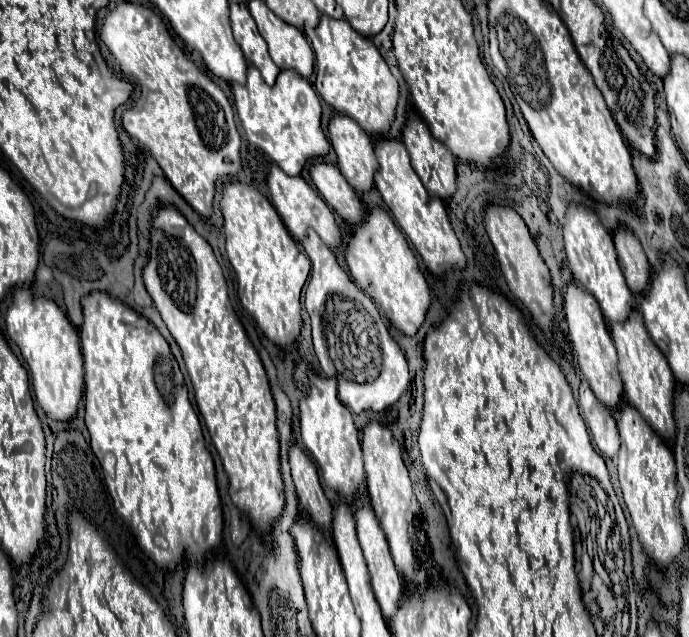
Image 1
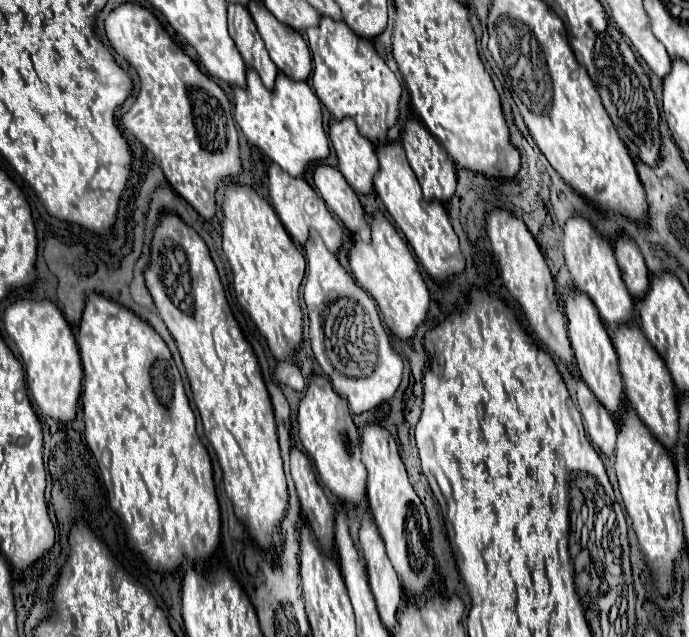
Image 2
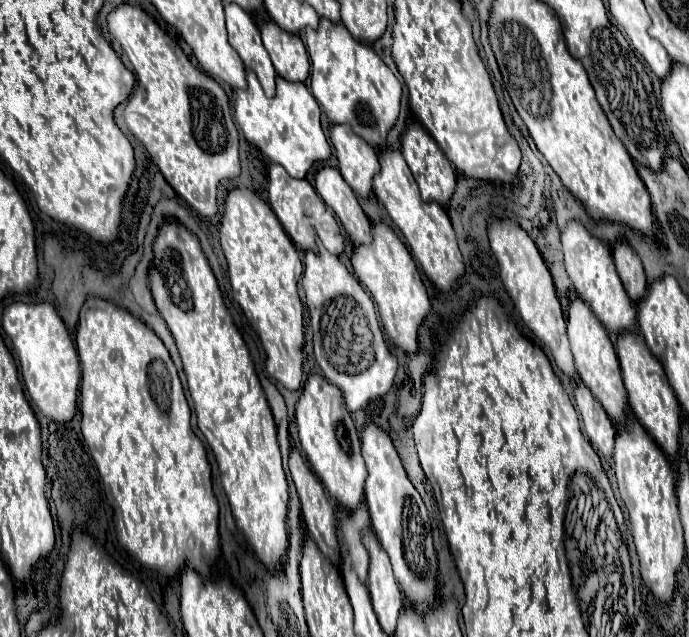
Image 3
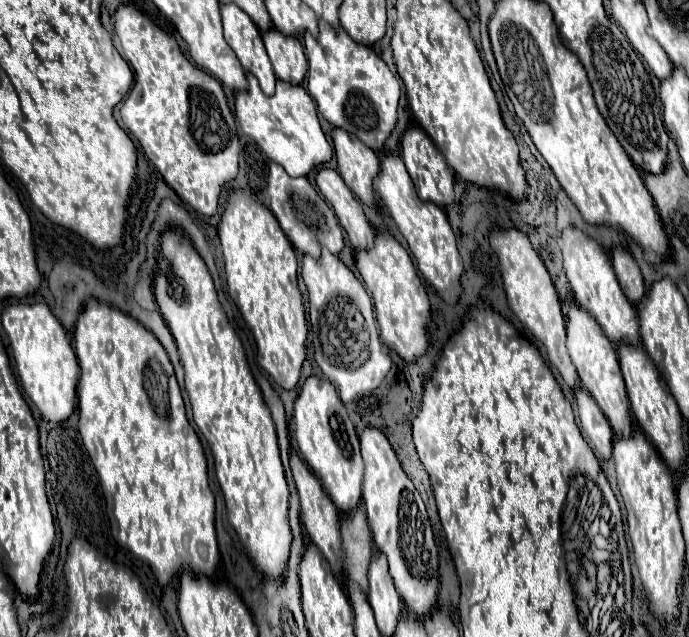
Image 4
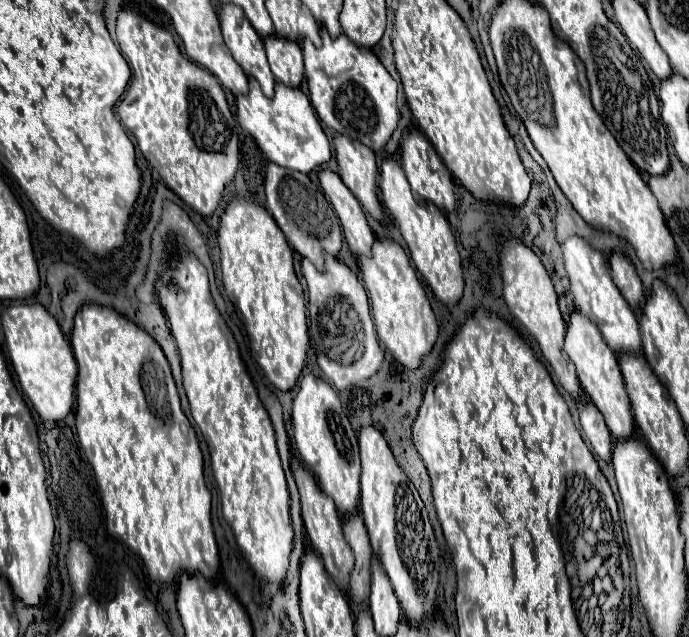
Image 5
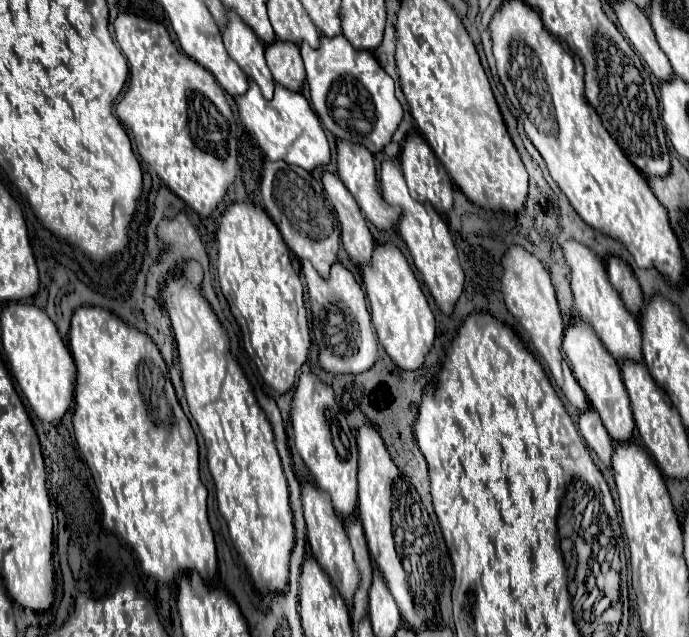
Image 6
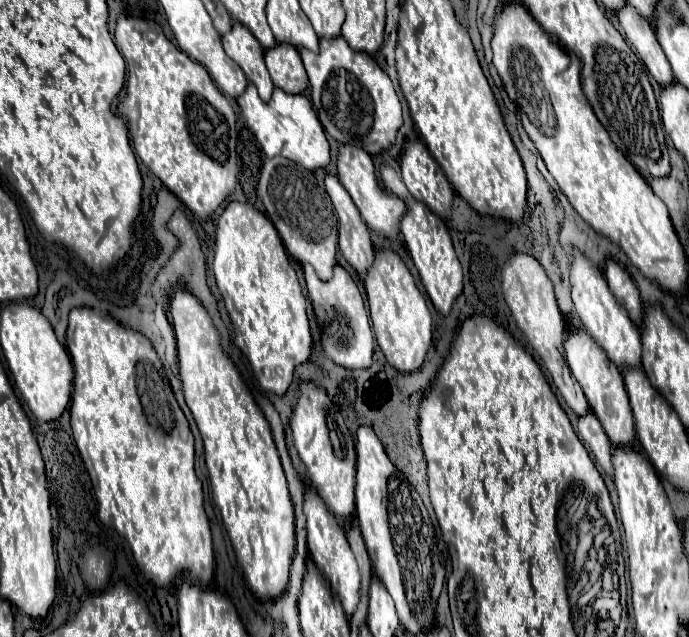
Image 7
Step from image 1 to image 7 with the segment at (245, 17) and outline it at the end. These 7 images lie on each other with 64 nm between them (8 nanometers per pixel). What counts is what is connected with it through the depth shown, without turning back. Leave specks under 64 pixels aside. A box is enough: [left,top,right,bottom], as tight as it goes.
[222,22,274,102]

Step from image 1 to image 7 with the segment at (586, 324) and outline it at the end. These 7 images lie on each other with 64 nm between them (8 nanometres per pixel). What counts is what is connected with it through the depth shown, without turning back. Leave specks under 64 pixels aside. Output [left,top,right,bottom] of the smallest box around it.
[564,330,636,446]

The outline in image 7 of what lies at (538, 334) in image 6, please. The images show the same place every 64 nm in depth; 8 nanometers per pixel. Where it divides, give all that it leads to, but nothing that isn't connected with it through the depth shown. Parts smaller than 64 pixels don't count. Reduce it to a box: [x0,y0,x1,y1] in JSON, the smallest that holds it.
[502,254,588,416]

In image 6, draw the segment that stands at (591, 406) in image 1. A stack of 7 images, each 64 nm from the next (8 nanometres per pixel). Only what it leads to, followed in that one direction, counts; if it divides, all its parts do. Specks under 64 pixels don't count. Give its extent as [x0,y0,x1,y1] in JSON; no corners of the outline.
[578,408,612,468]

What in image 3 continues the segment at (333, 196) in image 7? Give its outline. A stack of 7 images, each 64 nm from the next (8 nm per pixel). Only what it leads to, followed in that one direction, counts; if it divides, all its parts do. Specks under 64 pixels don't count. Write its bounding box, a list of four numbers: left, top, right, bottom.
[316,168,372,246]

